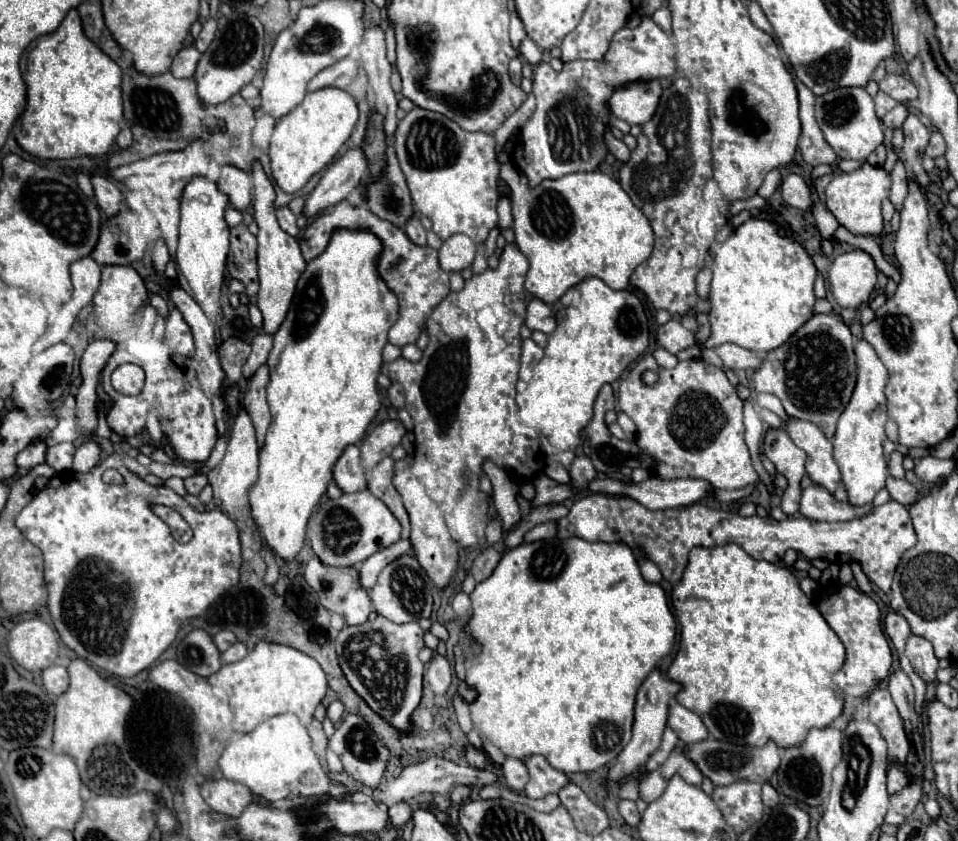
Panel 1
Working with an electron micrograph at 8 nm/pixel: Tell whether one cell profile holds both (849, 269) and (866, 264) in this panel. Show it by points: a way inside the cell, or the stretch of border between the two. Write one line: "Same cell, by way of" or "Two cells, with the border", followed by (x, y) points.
Same cell, by way of (857, 262)

